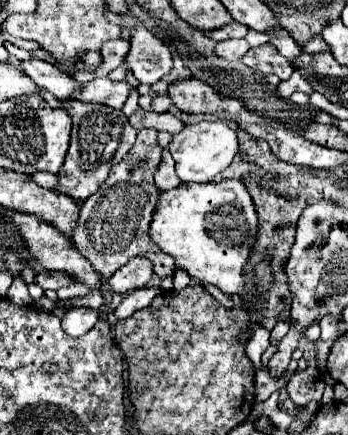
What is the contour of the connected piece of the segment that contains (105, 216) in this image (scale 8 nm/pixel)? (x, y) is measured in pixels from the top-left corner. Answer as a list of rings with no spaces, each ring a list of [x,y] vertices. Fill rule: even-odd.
[[[138,130],[138,138],[132,150],[128,150],[122,162],[112,166],[100,190],[92,194],[92,198],[88,198],[80,208],[78,228],[74,230],[74,244],[78,246],[78,252],[88,262],[92,262],[92,268],[104,280],[108,280],[120,266],[124,266],[134,256],[150,258],[154,264],[154,274],[158,274],[160,278],[168,278],[176,270],[172,256],[164,254],[148,234],[152,214],[160,196],[160,190],[154,182],[154,172],[162,162],[162,152],[164,148],[158,144],[158,130]],[[142,162],[146,162],[146,166]]]

